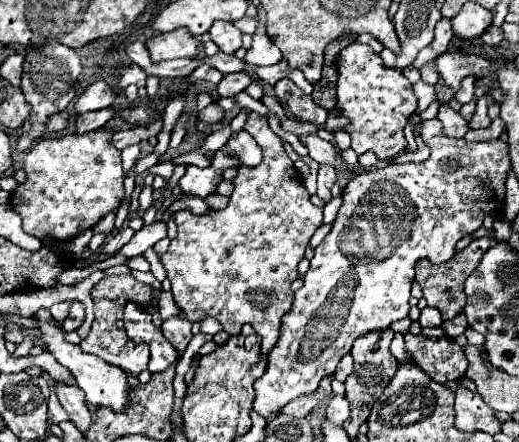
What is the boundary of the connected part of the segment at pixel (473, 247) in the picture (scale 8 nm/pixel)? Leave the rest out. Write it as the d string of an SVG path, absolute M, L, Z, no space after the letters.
M479 237L479 239L473 239L463 251L455 253L453 259L441 263L441 265L433 265L431 261L425 261L421 259L417 265L415 265L415 281L421 285L423 289L423 297L427 299L427 305L429 307L435 307L441 311L443 319L451 319L455 317L457 313L463 311L463 305L465 305L465 293L463 293L463 283L465 279L473 273L473 269L477 267L477 263L481 261L481 255L483 251L487 251L491 245L495 245L497 241L493 237Z

